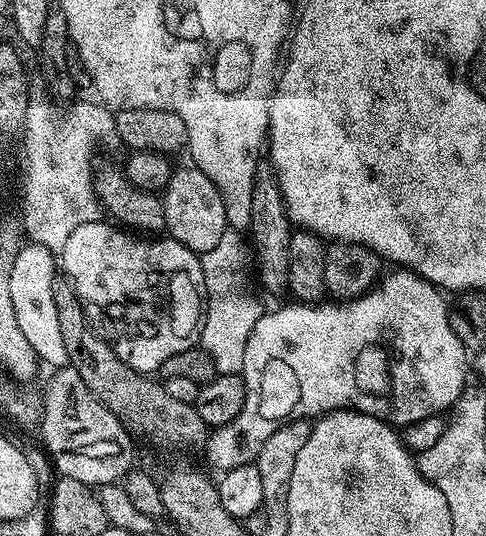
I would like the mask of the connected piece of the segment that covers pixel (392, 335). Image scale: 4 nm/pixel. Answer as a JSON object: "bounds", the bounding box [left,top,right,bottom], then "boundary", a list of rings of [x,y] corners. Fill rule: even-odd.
{"bounds":[204,267,468,474],"boundary":[[[401,267],[393,271],[387,272],[362,297],[330,303],[334,305],[290,303],[294,305],[263,312],[256,327],[252,327],[252,335],[248,335],[248,347],[244,347],[244,367],[240,374],[246,384],[244,407],[232,423],[217,426],[204,441],[206,461],[212,468],[223,474],[257,462],[263,443],[289,421],[317,419],[337,409],[356,409],[387,425],[405,427],[420,419],[445,414],[458,404],[468,384],[468,351],[456,339],[456,331],[452,331],[448,301],[442,298],[445,296],[438,286],[425,281],[419,273]],[[282,365],[294,376],[298,388],[294,405],[290,405],[289,395],[282,393]]]}

